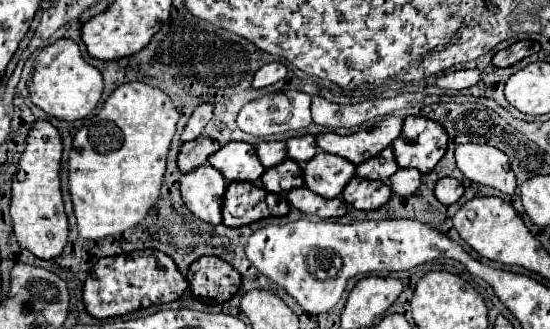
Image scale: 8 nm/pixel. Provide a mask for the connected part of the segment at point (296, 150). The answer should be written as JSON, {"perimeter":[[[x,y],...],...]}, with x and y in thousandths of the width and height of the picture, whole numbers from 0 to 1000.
{"perimeter":[[[571,410],[531,416],[531,422],[520,429],[520,441],[524,441],[524,477],[542,489],[542,495],[556,495],[556,489],[564,489],[578,465]]]}

